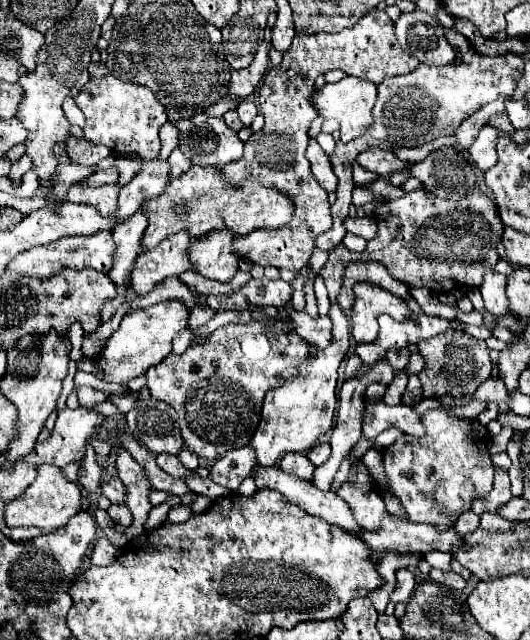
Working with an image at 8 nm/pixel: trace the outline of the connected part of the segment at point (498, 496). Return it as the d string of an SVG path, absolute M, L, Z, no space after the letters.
M495 470L495 486L493 490L481 498L481 500L475 500L471 504L470 510L481 516L483 512L491 512L495 514L495 510L501 506L501 504L507 504L511 500L511 484L509 484L509 474L503 472L503 470Z

